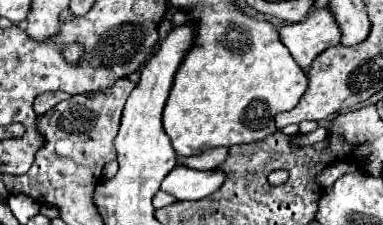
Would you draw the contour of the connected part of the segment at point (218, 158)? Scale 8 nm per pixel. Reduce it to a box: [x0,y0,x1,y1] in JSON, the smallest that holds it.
[185,147,229,169]

